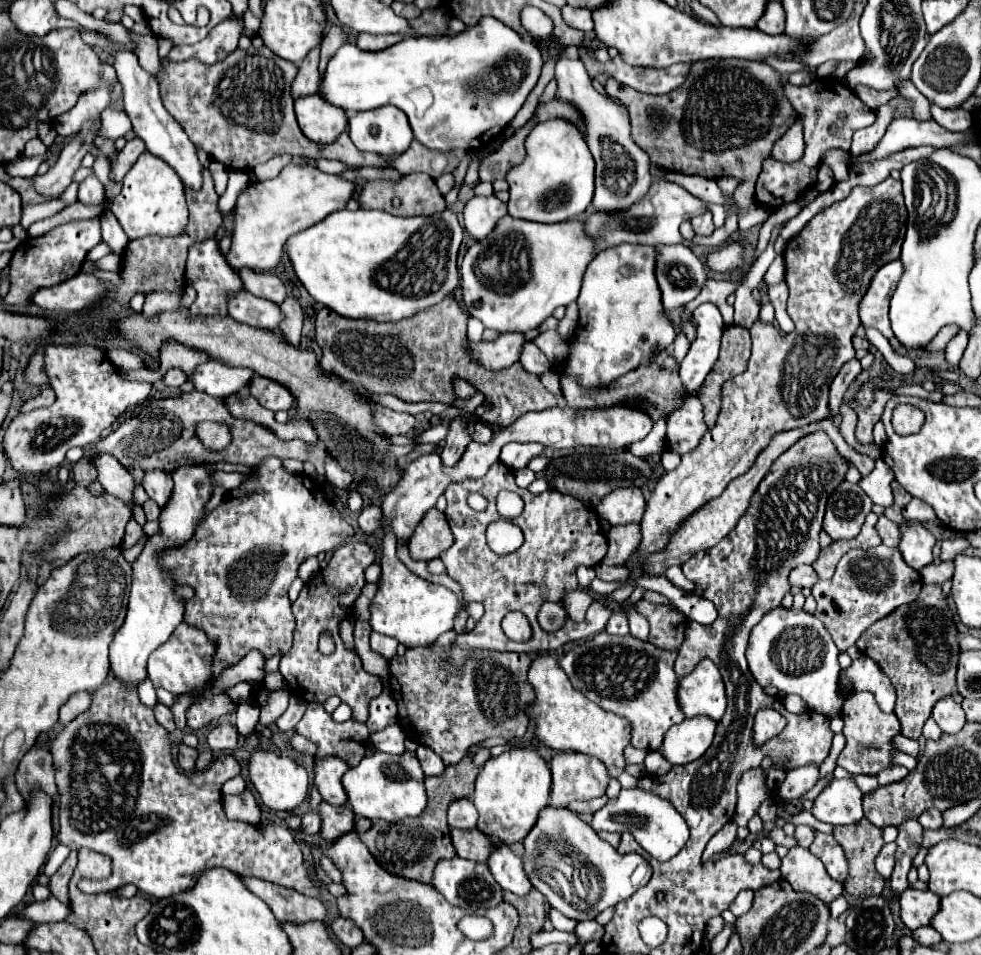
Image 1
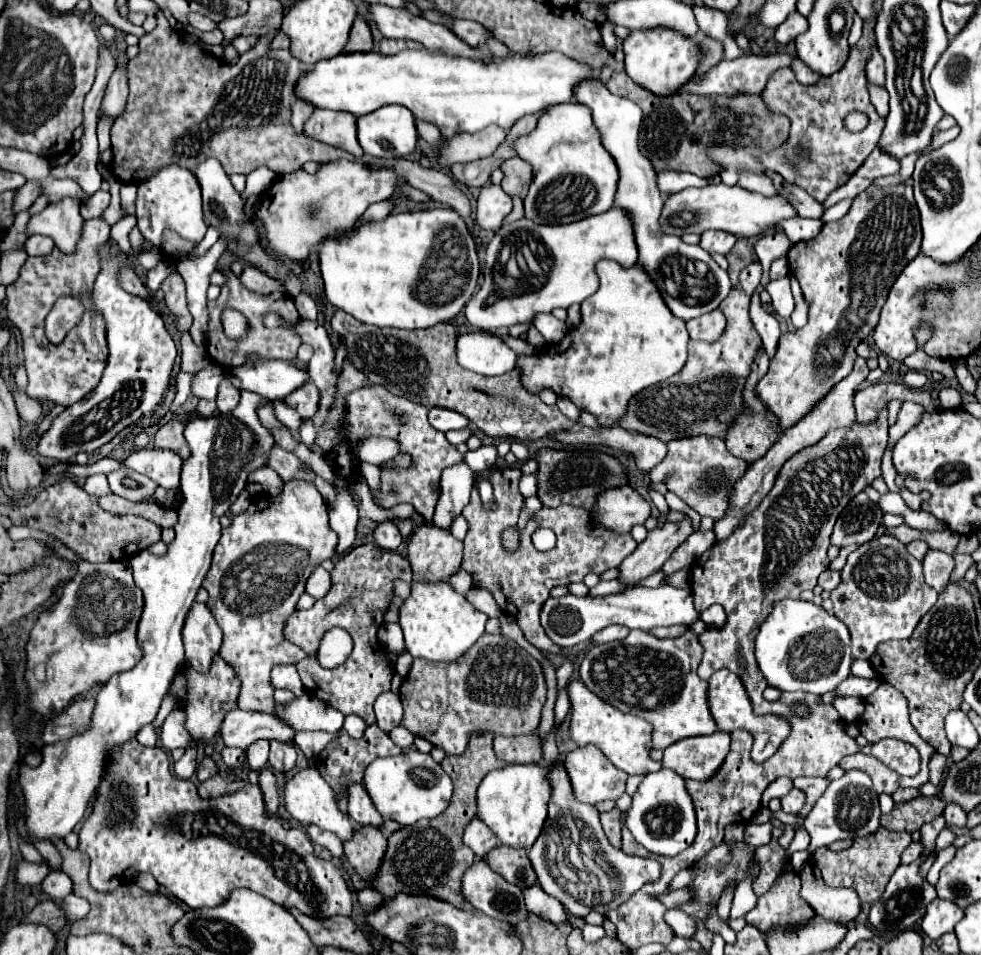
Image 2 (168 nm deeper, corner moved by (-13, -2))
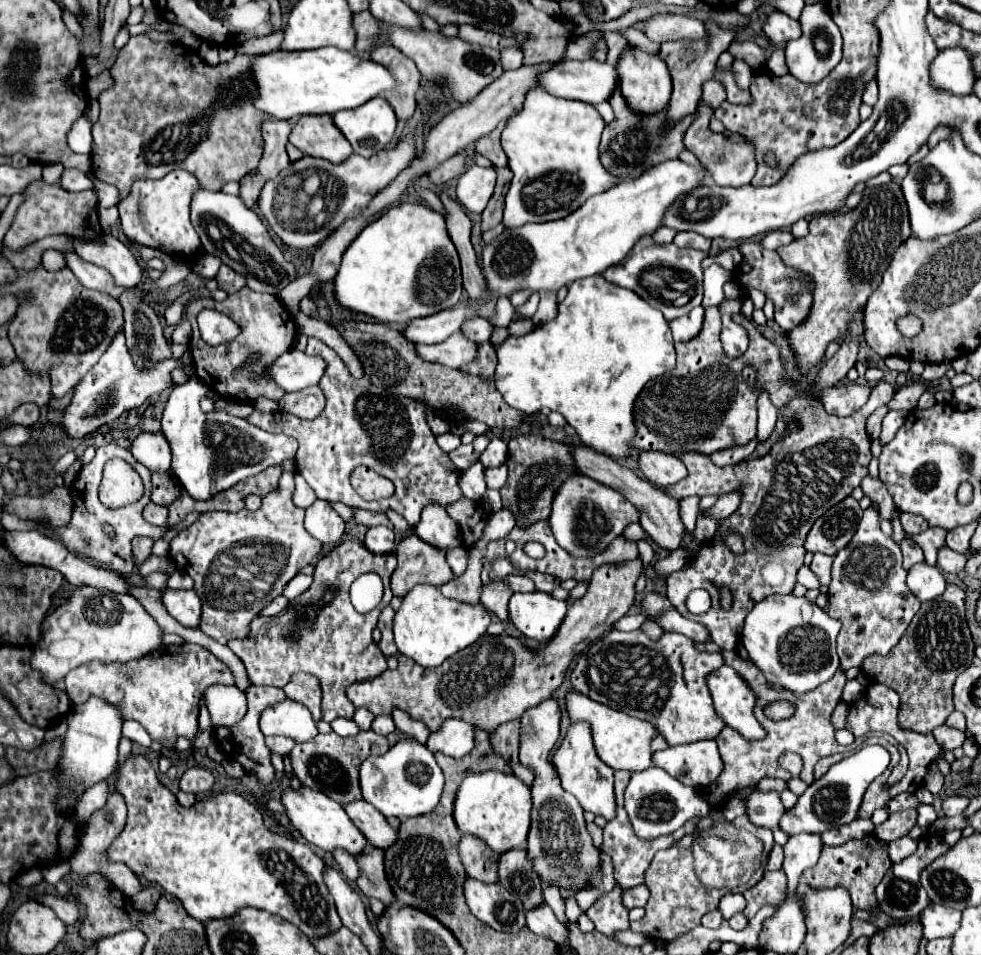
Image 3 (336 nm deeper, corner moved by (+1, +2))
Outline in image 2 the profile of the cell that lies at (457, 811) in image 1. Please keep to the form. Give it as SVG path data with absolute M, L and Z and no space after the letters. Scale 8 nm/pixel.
M477 817L467 825L467 831L463 835L463 843L475 853L475 857L479 861L485 861L487 853L501 845L497 841L497 835L491 829L487 829L487 825L481 823L481 819L477 819Z

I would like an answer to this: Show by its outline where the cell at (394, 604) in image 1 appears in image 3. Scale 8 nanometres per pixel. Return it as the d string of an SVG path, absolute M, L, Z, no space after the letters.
M417 585L403 597L399 611L393 617L395 645L401 655L411 657L423 667L437 667L457 651L469 647L487 631L491 615L483 605L469 605L441 595L439 587Z

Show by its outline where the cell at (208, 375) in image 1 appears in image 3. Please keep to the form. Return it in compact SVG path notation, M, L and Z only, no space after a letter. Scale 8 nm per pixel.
M289 349L285 355L279 355L269 367L265 367L263 375L277 381L277 387L283 391L301 391L309 385L317 385L323 371L325 363L321 357L311 357L297 349Z

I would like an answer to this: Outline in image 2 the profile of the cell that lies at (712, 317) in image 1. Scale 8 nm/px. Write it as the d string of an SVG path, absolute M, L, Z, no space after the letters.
M719 309L703 315L703 317L695 317L687 321L687 331L691 339L701 339L701 341L713 341L719 339L721 331L725 327L725 315L721 315Z

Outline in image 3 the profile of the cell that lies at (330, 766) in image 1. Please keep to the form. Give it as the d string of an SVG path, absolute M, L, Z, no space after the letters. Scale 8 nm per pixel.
M363 799L345 805L345 813L357 825L357 829L365 835L365 839L379 849L387 849L397 839L397 831L387 823L387 819Z

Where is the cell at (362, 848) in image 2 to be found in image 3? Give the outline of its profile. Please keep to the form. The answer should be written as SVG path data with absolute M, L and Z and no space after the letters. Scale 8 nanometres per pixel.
M371 847L371 851L365 851L365 855L357 855L357 865L359 865L357 887L363 891L363 895L377 897L385 905L389 905L395 897L385 879L383 851L377 847Z

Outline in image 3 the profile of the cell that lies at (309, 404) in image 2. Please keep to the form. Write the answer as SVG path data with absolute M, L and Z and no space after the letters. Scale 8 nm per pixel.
M317 385L305 387L295 393L287 393L279 401L281 411L297 415L301 419L315 419L325 407L325 397Z

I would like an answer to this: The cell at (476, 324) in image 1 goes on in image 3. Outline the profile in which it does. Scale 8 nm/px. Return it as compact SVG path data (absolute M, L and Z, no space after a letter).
M500 297L496 303L496 312L489 322L498 327L508 327L515 310L508 297Z

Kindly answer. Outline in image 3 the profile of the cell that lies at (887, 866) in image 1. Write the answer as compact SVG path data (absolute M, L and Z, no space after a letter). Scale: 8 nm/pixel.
M901 837L901 839L895 839L893 843L889 843L889 857L893 863L909 857L913 851L917 851L917 841L913 841L911 837Z

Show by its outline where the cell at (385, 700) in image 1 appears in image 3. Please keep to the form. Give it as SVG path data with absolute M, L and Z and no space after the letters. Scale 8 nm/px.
M357 709L353 719L355 719L355 723L359 725L359 729L371 729L371 723L373 723L375 715L369 713L369 709Z

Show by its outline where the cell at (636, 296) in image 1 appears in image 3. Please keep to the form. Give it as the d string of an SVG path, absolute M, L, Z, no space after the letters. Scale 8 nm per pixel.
M601 275L579 279L571 285L559 315L523 337L507 337L495 347L499 363L495 371L495 385L503 399L523 413L535 413L541 407L559 411L569 425L573 425L581 441L599 453L611 457L627 457L629 441L635 435L633 403L645 383L675 367L675 347L669 323L637 293L605 281Z

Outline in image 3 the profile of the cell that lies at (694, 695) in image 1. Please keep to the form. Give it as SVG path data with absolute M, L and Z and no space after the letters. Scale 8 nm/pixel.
M723 665L717 671L711 671L707 687L717 715L721 715L729 727L739 731L747 741L763 739L767 735L753 715L755 693L731 667Z

